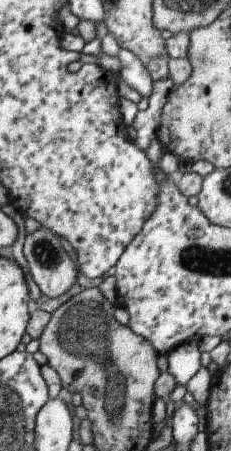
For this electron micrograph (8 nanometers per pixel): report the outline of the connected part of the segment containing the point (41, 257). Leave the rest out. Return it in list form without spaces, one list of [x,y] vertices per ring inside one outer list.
[[[40,226],[32,234],[25,234],[22,254],[27,263],[28,274],[30,274],[32,281],[42,296],[58,298],[58,296],[62,296],[64,292],[69,290],[76,281],[78,276],[76,266],[74,266],[72,258],[64,251],[58,236],[52,230]]]

